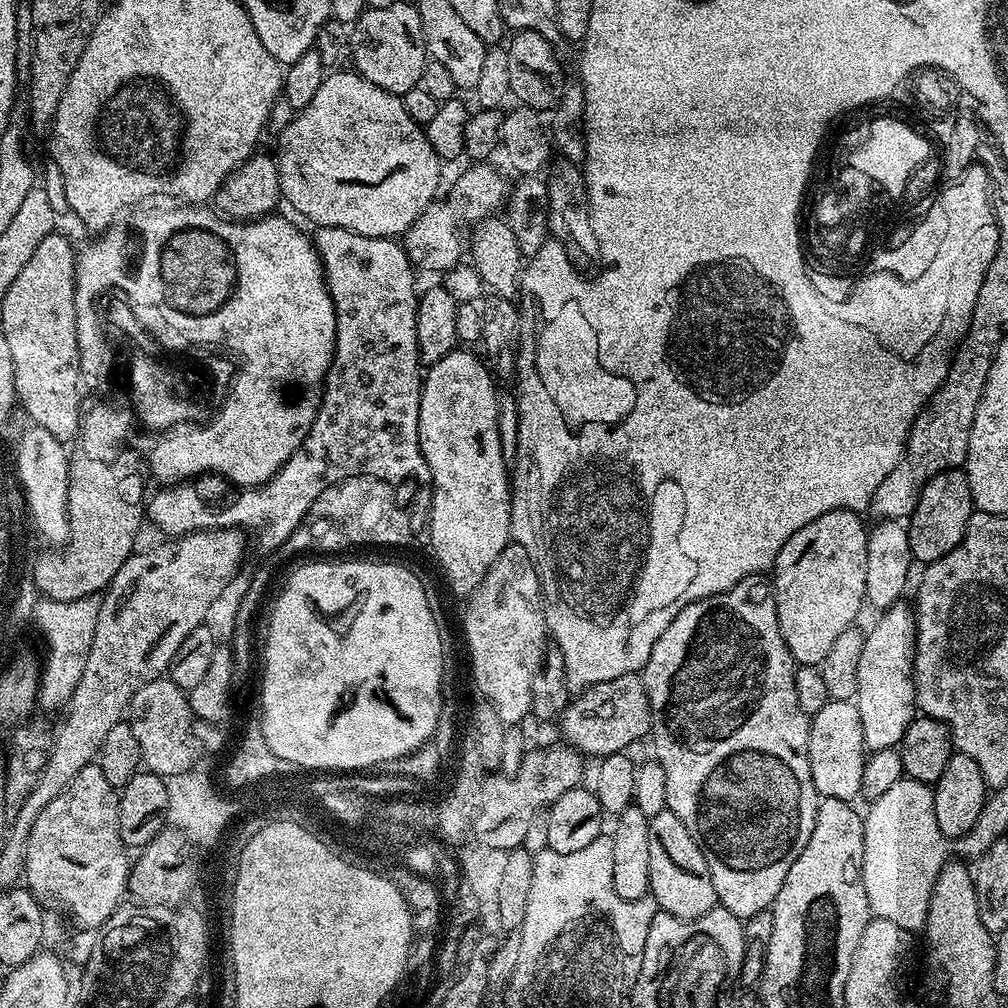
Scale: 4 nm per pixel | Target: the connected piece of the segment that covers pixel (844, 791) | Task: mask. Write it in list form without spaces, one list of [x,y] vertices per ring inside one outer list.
[[[829,700],[818,714],[811,717],[808,729],[808,757],[810,758],[810,774],[814,778],[814,786],[821,797],[842,798],[855,801],[862,786],[862,766],[866,749],[862,738],[862,718],[858,714],[852,700]]]

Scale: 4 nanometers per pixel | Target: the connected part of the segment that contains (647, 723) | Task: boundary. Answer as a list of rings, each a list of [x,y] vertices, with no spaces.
[[[631,672],[610,682],[598,682],[573,695],[558,717],[563,743],[585,757],[599,758],[631,749],[635,740],[652,730],[652,711],[643,675]]]

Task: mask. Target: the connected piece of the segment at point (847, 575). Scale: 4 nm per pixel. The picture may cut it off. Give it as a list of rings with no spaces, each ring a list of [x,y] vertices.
[[[848,508],[830,510],[802,526],[778,554],[770,583],[776,594],[780,633],[797,665],[819,666],[838,634],[853,627],[860,607],[865,607],[869,529],[866,524],[864,528],[864,519]]]

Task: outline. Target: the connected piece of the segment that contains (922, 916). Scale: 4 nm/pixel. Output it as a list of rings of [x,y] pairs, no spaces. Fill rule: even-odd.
[[[907,778],[894,782],[882,798],[867,805],[864,816],[864,857],[862,858],[862,880],[866,890],[868,906],[873,917],[889,920],[906,931],[916,934],[923,929],[928,913],[928,899],[940,869],[944,867],[948,856],[949,837],[938,830],[938,822],[932,809],[933,789],[926,784]]]

